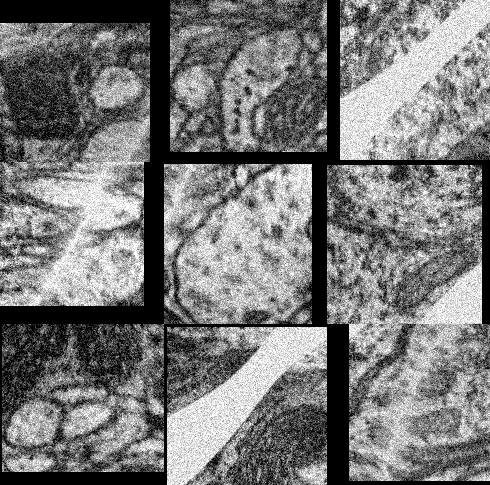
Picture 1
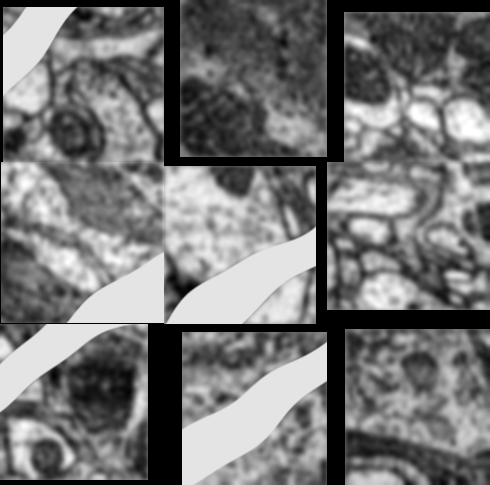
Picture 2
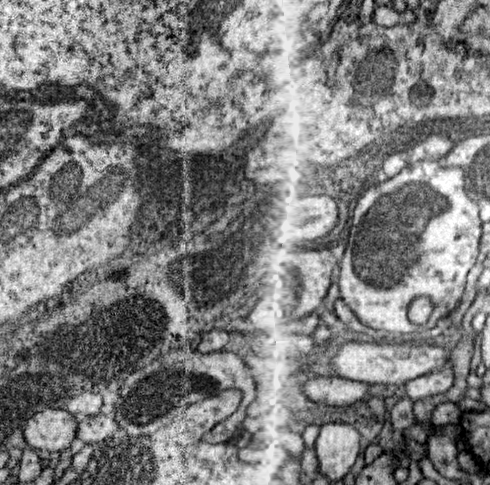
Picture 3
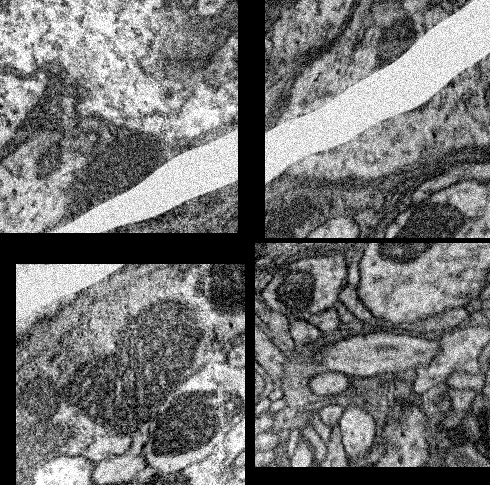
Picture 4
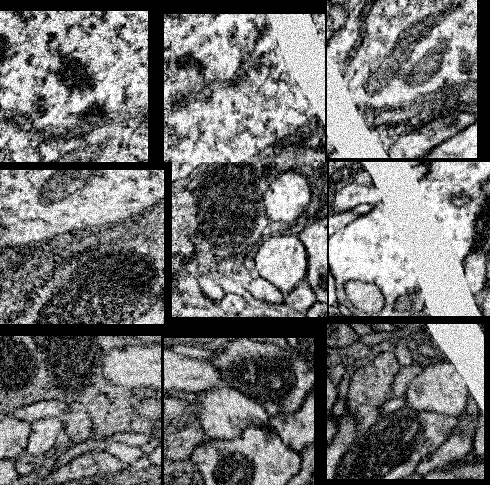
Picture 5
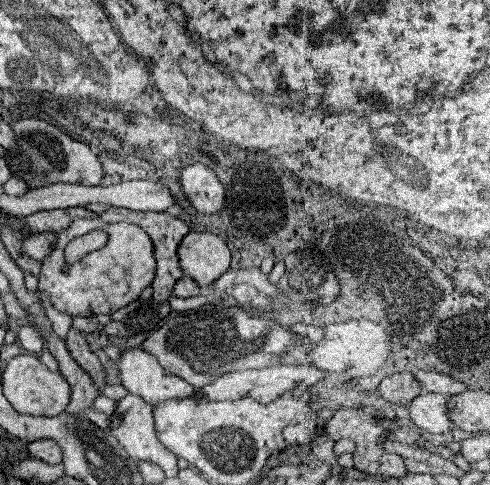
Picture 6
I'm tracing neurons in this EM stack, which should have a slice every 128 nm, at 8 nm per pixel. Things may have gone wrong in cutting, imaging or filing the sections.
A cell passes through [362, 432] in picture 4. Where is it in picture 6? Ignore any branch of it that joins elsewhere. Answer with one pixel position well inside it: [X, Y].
[141, 374]

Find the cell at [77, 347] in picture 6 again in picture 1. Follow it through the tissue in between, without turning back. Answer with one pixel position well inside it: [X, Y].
[264, 64]

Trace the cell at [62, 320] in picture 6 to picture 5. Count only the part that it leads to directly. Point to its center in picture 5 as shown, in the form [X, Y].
[405, 358]

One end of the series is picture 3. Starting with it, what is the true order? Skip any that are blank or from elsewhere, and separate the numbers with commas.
3, 4, 2, 1, 5, 6

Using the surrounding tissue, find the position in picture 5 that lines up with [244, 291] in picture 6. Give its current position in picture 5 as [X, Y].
[241, 291]

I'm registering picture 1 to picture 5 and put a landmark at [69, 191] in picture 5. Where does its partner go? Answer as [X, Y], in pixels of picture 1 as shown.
[395, 322]

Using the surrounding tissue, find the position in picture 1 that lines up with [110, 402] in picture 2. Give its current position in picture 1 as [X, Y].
[29, 119]

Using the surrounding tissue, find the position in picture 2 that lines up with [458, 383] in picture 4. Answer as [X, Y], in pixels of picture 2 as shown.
[64, 92]

